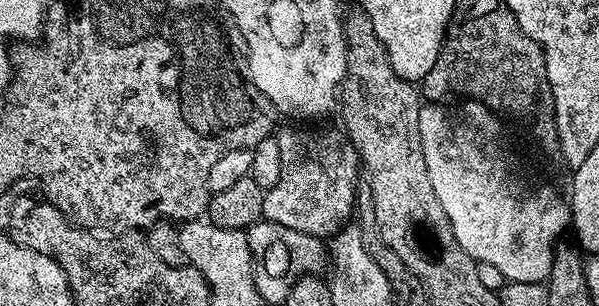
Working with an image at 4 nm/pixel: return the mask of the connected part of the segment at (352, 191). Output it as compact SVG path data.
M286 126L281 130L282 127L276 134L280 144L280 180L276 180L276 188L266 191L263 219L284 224L284 228L296 228L296 232L314 234L320 239L337 234L349 223L346 221L354 210L354 197L358 194L358 178L360 182L358 150L341 129L297 130L294 126Z

